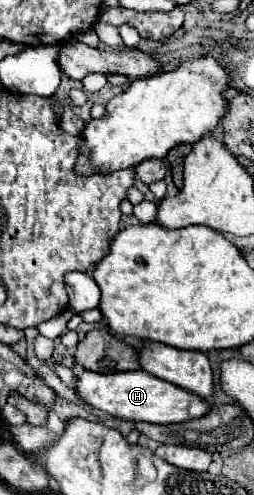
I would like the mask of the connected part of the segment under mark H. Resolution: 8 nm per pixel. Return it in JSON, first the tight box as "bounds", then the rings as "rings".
{"bounds":[75,370,211,424],"rings":[[[83,370],[75,390],[93,408],[99,408],[115,418],[135,420],[135,422],[151,422],[151,424],[187,422],[187,420],[205,416],[211,408],[211,404],[199,398],[197,394],[191,394],[185,388],[179,388],[171,382],[149,376],[143,370],[117,372],[117,374],[97,374],[97,372]]]}

